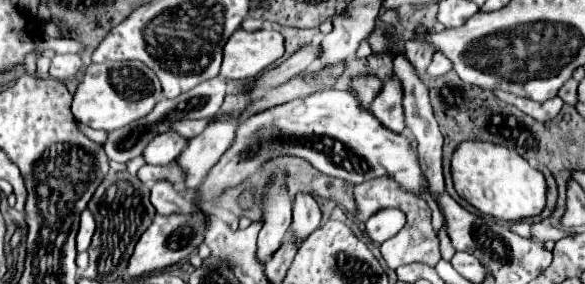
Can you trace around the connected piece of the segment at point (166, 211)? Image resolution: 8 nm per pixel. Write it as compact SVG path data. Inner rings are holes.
M157 181L151 189L151 203L161 215L171 215L171 213L187 213L193 209L193 201L183 199L177 195L177 189L171 185L171 181Z

